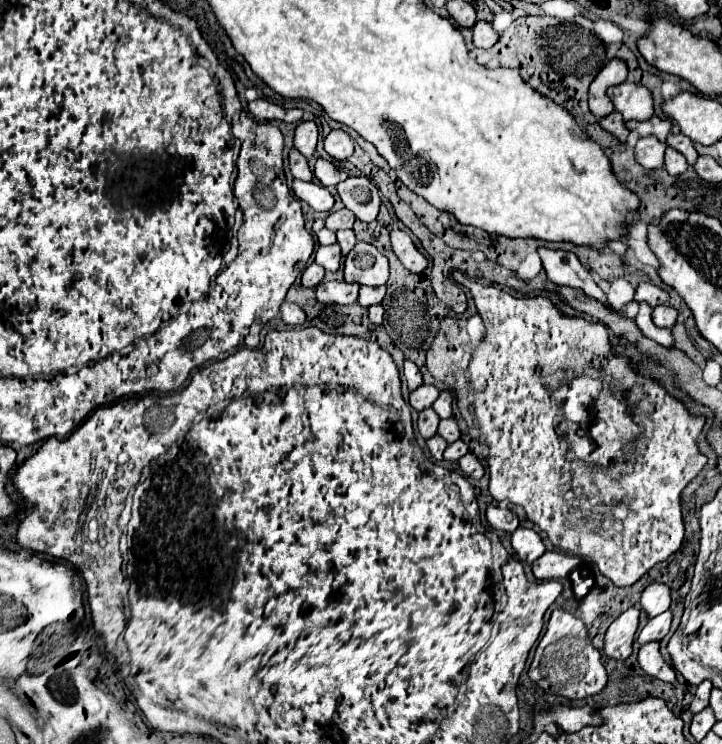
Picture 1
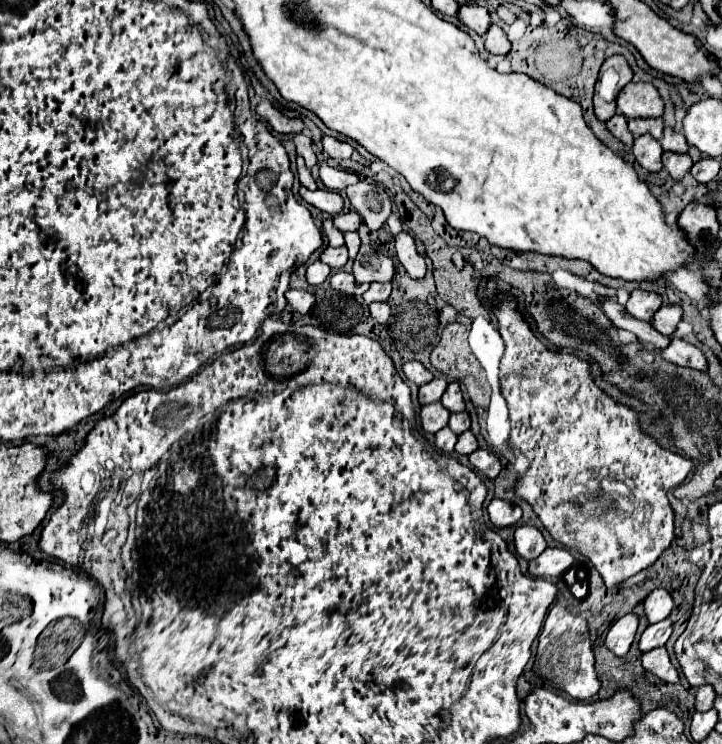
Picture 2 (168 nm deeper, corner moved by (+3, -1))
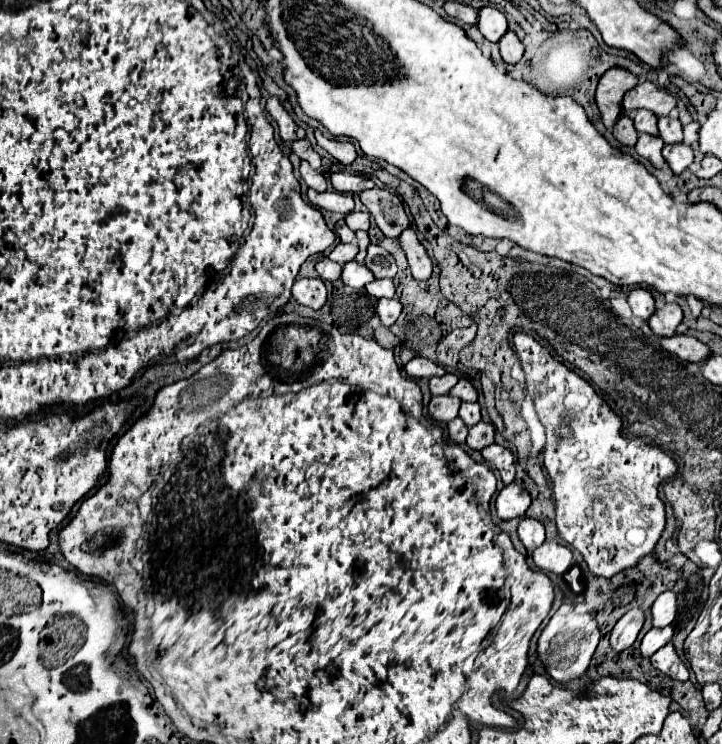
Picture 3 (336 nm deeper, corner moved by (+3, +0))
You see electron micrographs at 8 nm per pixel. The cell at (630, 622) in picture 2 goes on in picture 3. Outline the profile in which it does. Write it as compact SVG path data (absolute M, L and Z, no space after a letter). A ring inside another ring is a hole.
M631 608L625 616L621 616L619 622L615 624L615 628L611 630L611 636L609 636L611 648L615 652L623 652L625 648L629 648L635 642L637 634L643 626L643 620L645 620L645 616L639 608Z

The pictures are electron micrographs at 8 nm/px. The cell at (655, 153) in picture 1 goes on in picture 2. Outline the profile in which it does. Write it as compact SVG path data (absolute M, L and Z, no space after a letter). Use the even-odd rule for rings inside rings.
M641 135L641 137L635 139L633 155L635 155L635 159L639 161L641 167L645 167L649 171L661 171L663 149L661 149L659 141L653 139L651 135Z

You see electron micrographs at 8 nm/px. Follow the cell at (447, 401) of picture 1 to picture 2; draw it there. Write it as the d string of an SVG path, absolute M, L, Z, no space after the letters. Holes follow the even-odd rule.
M451 381L451 383L449 383L447 391L445 391L443 397L441 397L441 403L443 403L451 413L465 411L465 399L463 399L463 391L461 391L459 381Z

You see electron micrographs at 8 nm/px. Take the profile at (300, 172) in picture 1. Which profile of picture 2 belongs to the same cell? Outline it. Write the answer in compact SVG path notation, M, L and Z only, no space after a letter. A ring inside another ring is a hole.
M297 157L297 175L299 175L299 181L301 181L301 185L303 185L303 187L307 187L307 189L311 189L311 191L315 191L315 189L317 189L317 183L315 183L315 179L313 179L311 171L305 167L303 157Z

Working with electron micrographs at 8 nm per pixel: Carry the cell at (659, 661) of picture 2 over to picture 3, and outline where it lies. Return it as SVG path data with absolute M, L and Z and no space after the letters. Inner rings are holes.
M667 644L663 648L659 648L653 656L651 656L651 664L653 668L661 670L663 674L667 674L673 680L681 680L685 682L689 678L689 670L685 668L685 664L679 660L679 656L675 654L673 644Z

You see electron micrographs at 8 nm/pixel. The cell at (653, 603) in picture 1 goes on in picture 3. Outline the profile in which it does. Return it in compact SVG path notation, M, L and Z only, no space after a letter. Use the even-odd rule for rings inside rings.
M663 592L657 596L657 600L651 606L651 614L653 614L653 626L661 628L661 626L669 626L677 614L677 600L673 592Z

